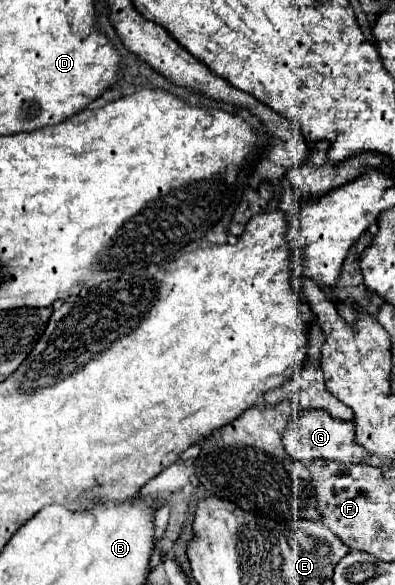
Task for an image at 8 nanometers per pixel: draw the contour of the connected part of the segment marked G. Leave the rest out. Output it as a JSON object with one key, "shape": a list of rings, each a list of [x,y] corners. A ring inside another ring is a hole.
{"shape":[[[299,406],[293,422],[287,426],[287,430],[283,434],[283,444],[285,444],[287,452],[305,466],[309,466],[311,460],[315,460],[315,458],[325,458],[325,460],[345,462],[345,464],[361,464],[367,454],[365,448],[361,448],[355,442],[353,422],[337,420],[327,410],[319,410],[319,408],[315,410],[315,408],[301,408]]]}

